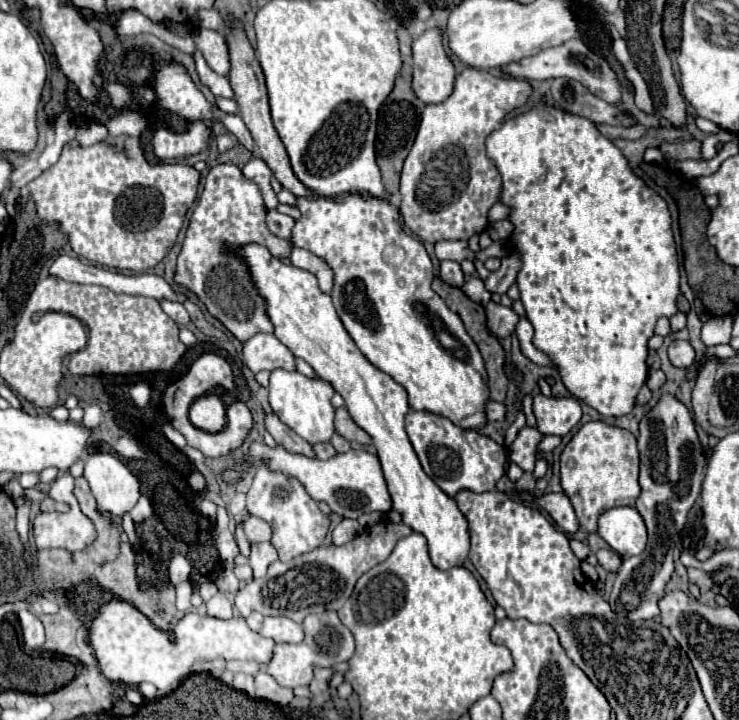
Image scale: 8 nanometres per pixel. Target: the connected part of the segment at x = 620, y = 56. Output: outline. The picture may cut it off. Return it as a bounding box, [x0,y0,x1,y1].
[612,39,630,65]

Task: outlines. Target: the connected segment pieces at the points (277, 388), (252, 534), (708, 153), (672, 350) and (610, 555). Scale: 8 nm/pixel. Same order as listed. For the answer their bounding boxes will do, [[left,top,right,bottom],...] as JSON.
[[270,369,334,443],[244,517,272,543],[702,135,716,160],[668,341,696,369],[596,549,622,573]]

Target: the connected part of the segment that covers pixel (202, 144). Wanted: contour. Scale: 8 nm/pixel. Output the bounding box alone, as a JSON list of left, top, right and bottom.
[152,121,210,161]

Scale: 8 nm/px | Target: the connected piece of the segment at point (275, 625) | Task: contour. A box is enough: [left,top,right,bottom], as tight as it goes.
[260,617,304,643]

